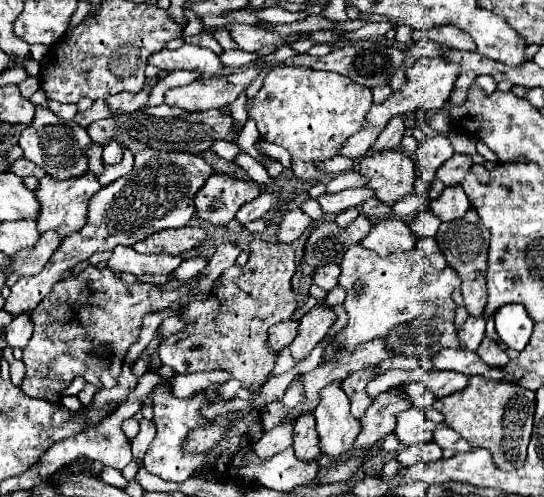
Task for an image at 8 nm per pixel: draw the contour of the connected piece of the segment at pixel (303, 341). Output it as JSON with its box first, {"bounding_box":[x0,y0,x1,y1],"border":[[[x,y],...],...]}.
{"bounding_box":[289,307,335,361],"border":[[[325,307],[309,309],[299,321],[297,337],[289,345],[293,359],[295,361],[305,359],[311,353],[311,349],[327,335],[327,331],[331,329],[333,323],[335,323],[335,313],[333,311],[329,311]]]}

